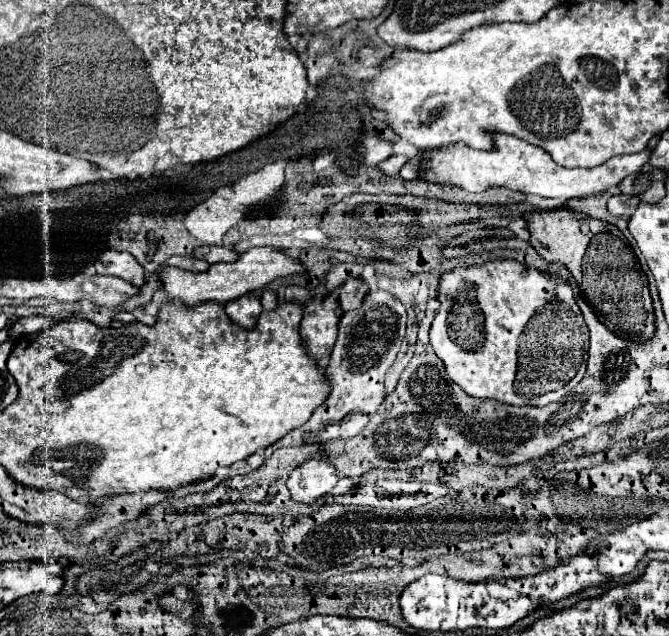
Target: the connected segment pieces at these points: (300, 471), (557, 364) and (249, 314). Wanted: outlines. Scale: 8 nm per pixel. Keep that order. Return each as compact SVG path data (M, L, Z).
M309 459L301 463L287 479L293 501L313 505L319 497L327 495L337 483L335 467L327 461Z
M509 259L507 261L491 261L491 263L483 263L483 265L471 265L471 267L455 267L453 271L445 273L441 277L441 285L439 285L441 307L439 307L439 311L433 319L429 337L431 337L431 347L433 347L435 355L445 363L445 369L447 369L447 375L451 377L451 381L457 383L471 397L495 399L495 401L501 401L501 403L507 403L507 405L539 405L539 403L547 405L547 403L553 403L553 401L559 401L561 397L565 397L577 385L577 381L583 379L587 365L573 365L571 361L559 359L559 355L551 355L547 347L545 349L529 349L523 343L523 331L533 323L533 313L537 313L537 309L541 309L541 305L545 305L545 301L553 301L553 293L557 293L557 289L553 289L553 279L549 275L539 273L533 267L525 267L519 261L509 261Z
M253 293L241 295L229 303L225 303L227 317L239 325L241 329L253 329L257 325L257 317L261 315L261 301Z

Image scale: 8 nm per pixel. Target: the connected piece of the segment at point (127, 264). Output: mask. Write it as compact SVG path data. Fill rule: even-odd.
M109 249L101 255L101 261L97 261L95 267L99 275L121 277L135 287L141 287L145 283L145 269L137 263L137 259L131 253L119 253Z

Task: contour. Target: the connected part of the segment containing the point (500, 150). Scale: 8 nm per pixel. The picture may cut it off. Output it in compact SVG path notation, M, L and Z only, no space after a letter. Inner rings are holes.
M499 133L495 139L497 151L477 151L469 149L467 145L447 145L439 149L425 149L423 155L423 173L421 177L429 181L441 181L441 185L457 185L471 193L481 193L489 187L507 187L521 193L541 195L541 197L557 197L557 199L587 199L595 195L603 195L611 187L617 187L627 175L637 173L645 161L649 159L649 151L633 153L633 155L617 155L611 157L607 163L597 165L593 169L573 167L565 169L551 161L545 149L521 141L513 135Z

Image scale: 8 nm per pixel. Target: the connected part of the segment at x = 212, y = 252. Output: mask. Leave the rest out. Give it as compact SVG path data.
M207 245L207 247L197 247L193 251L193 257L197 259L205 259L207 263L233 263L237 261L237 253L233 249L227 247L215 247L215 245Z

